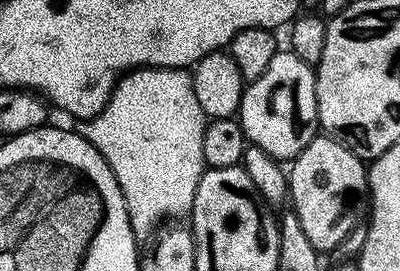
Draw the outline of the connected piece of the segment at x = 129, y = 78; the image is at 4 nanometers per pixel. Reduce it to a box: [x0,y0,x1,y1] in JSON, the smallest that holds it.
[83,67,207,238]

